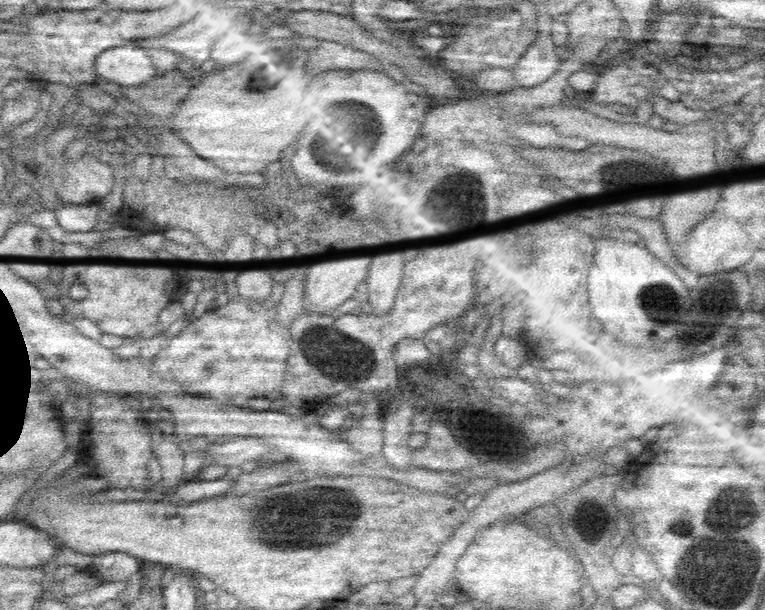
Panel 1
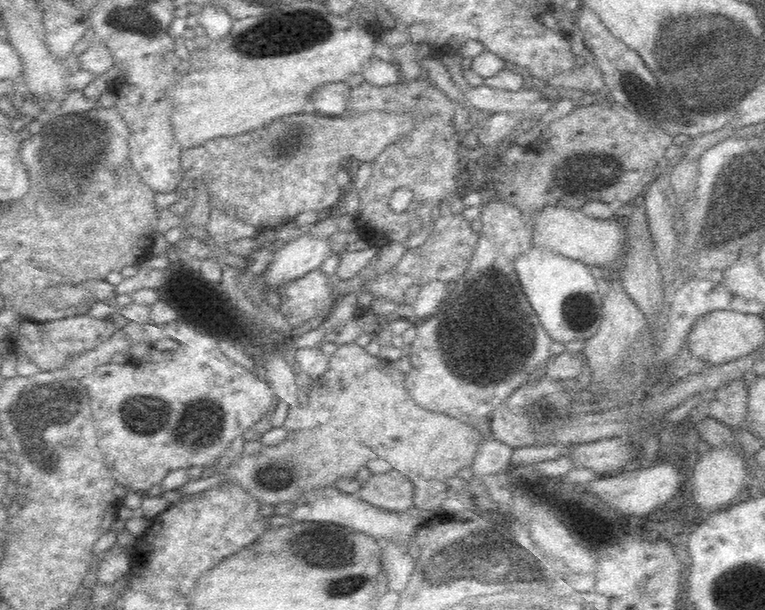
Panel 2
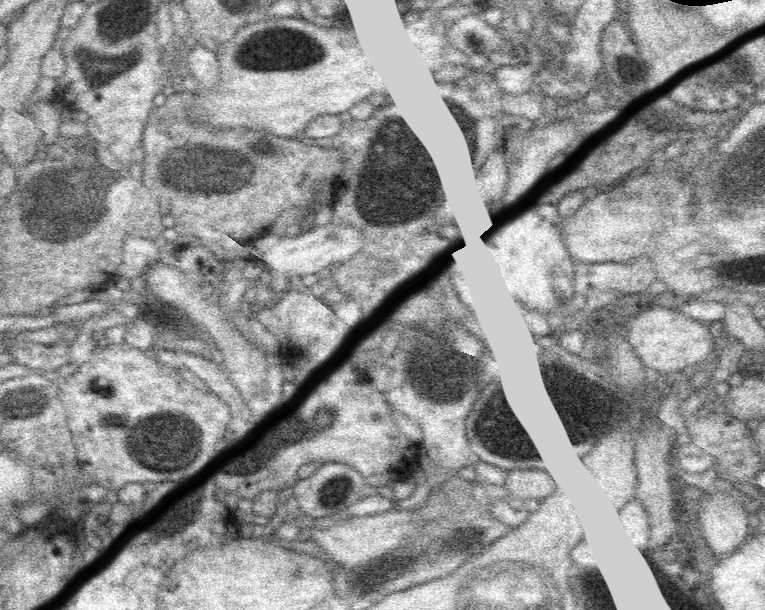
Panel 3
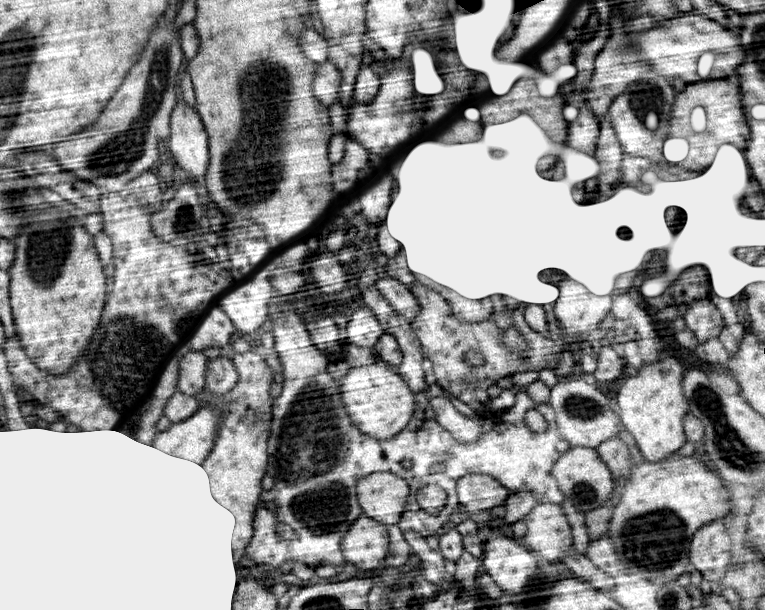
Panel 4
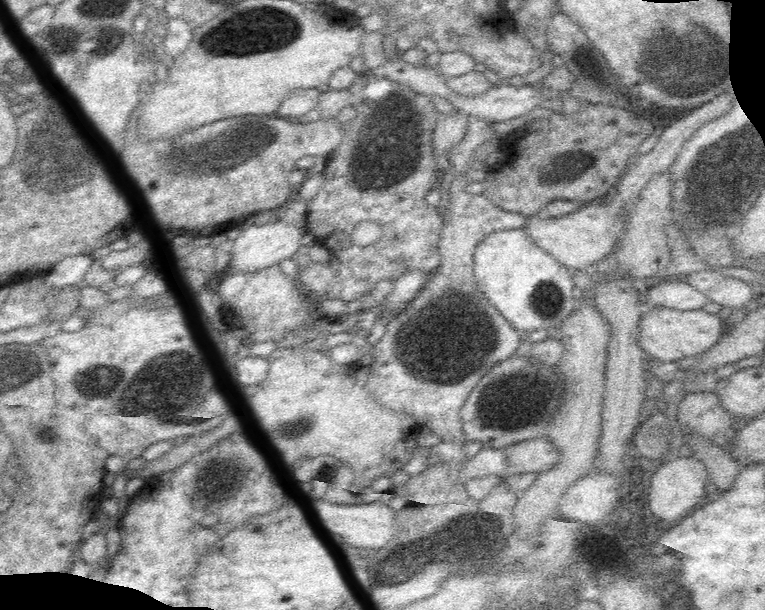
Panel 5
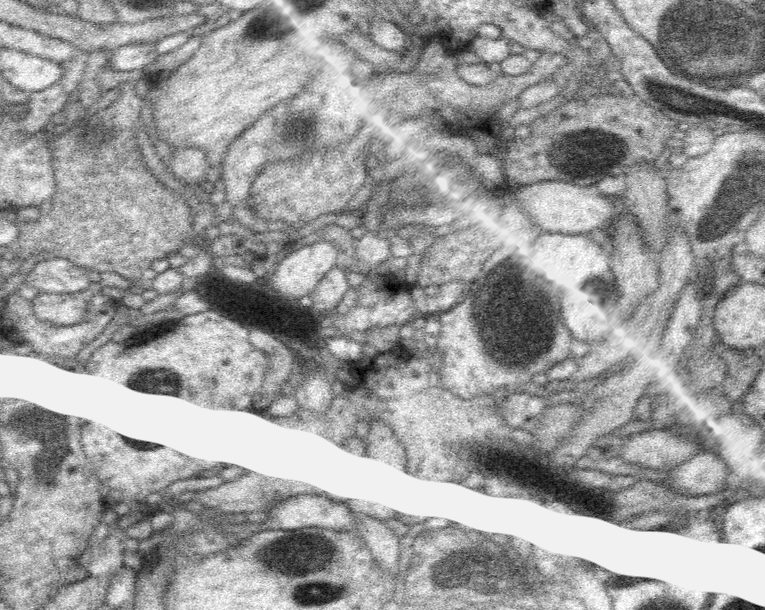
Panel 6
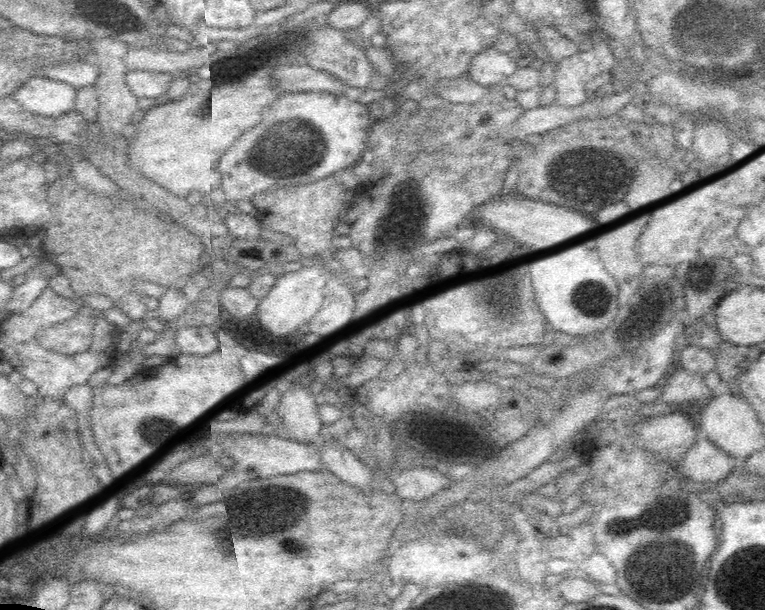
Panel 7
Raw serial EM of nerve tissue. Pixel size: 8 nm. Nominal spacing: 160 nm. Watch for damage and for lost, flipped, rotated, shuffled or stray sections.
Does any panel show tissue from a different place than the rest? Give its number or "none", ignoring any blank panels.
4

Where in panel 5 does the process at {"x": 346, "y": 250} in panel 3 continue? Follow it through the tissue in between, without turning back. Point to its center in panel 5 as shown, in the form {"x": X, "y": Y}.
{"x": 263, "y": 245}

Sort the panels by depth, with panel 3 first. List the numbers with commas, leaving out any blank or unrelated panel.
3, 5, 2, 6, 7, 1

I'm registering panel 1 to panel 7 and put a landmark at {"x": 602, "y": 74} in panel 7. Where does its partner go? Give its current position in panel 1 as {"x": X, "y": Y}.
{"x": 659, "y": 86}

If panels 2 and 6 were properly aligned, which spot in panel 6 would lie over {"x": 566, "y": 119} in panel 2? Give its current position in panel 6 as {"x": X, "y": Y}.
{"x": 575, "y": 108}

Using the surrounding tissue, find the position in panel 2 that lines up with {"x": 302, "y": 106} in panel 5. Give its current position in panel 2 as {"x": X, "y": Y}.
{"x": 341, "y": 108}

